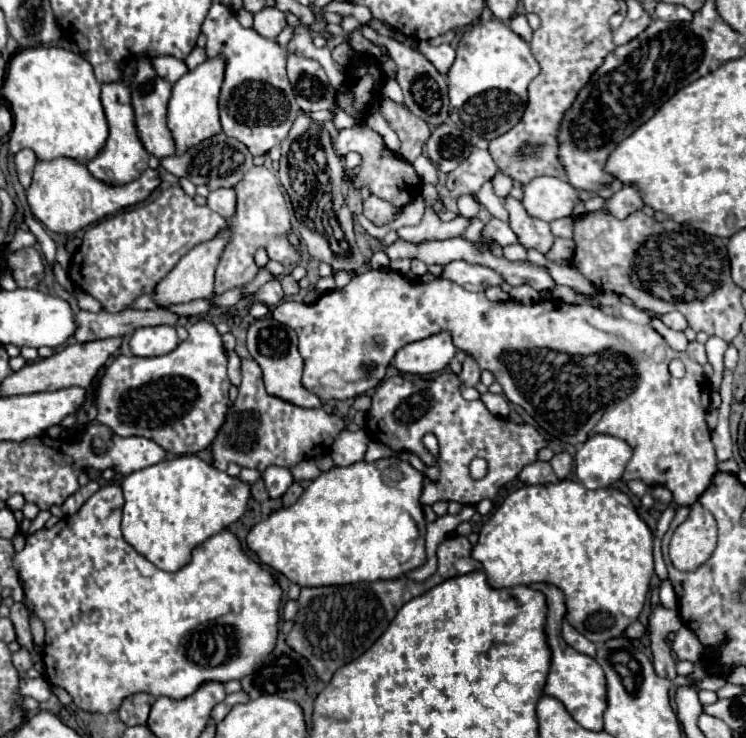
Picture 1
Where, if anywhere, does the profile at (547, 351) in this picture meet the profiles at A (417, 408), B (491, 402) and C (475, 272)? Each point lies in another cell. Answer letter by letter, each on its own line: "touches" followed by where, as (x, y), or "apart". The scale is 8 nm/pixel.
A: touches (376, 386)
B: touches (506, 398)
C: touches (461, 285)

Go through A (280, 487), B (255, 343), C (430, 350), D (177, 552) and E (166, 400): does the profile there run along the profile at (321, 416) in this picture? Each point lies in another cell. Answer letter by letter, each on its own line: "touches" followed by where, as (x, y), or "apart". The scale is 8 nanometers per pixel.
A: touches (277, 466)
B: touches (278, 395)
C: apart
D: touches (216, 468)
E: touches (221, 424)

